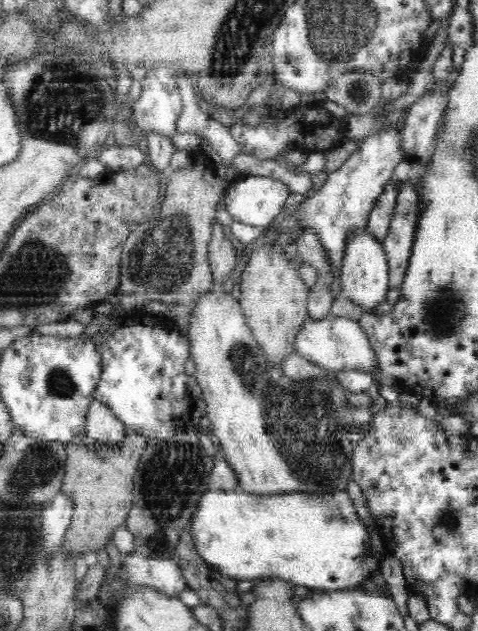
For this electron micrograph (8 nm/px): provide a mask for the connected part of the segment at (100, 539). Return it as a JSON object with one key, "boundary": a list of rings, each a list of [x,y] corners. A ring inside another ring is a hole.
{"boundary":[[[127,434],[121,446],[96,445],[91,450],[76,445],[66,448],[60,493],[72,502],[71,524],[64,538],[67,556],[103,548],[113,530],[125,525],[132,507],[132,477],[135,476],[139,452],[143,452],[147,439],[143,435]]]}

